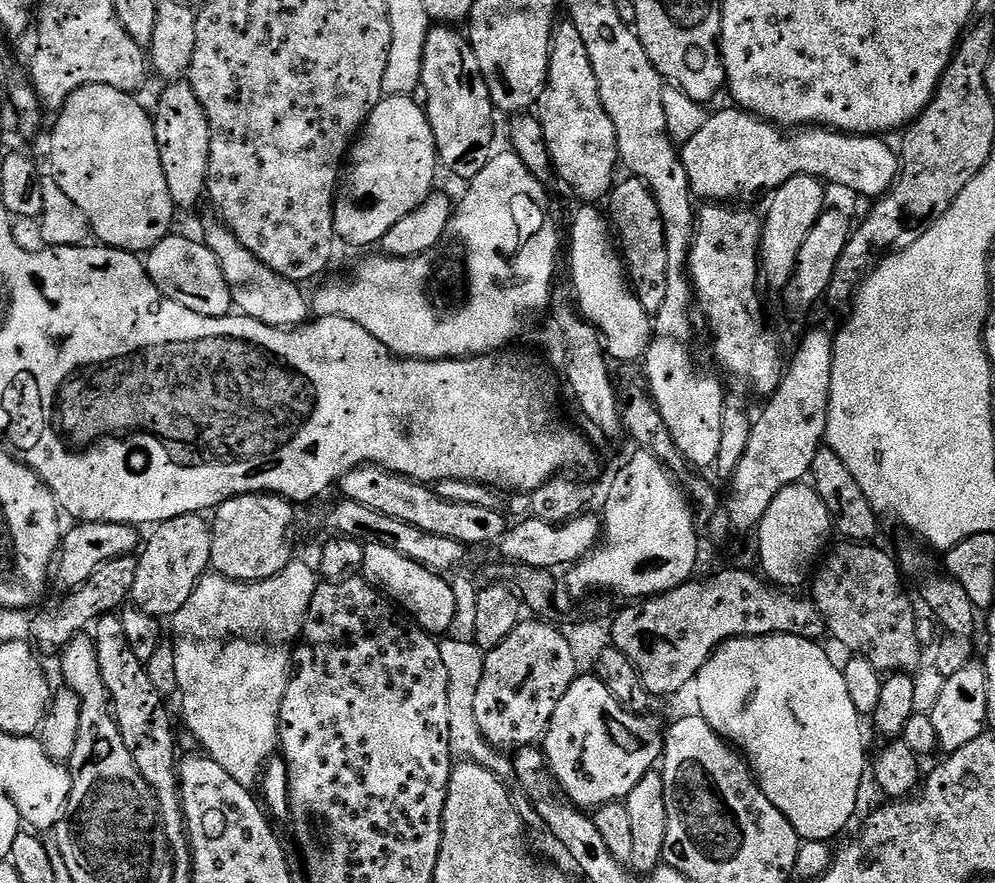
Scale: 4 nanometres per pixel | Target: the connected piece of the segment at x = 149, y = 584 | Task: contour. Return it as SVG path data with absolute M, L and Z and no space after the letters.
M203 515L179 516L168 520L155 529L152 541L144 548L144 557L139 557L138 571L136 573L135 591L140 594L144 603L143 611L152 618L172 616L175 612L183 613L188 607L188 600L194 594L198 582L209 571L208 563L212 560L212 532Z

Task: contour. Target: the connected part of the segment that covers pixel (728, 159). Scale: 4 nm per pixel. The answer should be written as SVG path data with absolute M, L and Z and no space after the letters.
M735 110L736 112L720 112L716 117L705 119L703 128L697 130L697 132L691 133L687 137L688 145L685 146L684 152L682 148L682 159L686 170L688 171L688 183L691 191L695 193L697 197L708 196L704 198L711 198L716 202L724 202L729 198L727 196L736 196L739 192L772 192L775 193L777 190L783 188L786 182L790 182L790 178L795 176L815 176L821 181L829 182L833 180L836 184L845 184L848 188L857 188L864 196L876 196L880 198L885 195L895 185L901 171L902 171L902 160L896 157L896 152L887 144L887 139L881 138L876 134L849 134L844 130L833 130L828 126L804 126L791 136L791 131L785 130L783 127L777 126L775 123L769 122L755 114L749 114L744 110Z

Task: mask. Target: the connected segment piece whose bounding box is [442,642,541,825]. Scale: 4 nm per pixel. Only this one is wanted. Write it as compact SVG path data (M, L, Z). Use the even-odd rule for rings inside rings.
M456 642L451 648L442 650L443 661L446 662L447 670L451 675L451 686L448 687L450 698L450 750L455 763L474 764L490 770L502 781L509 790L510 800L520 815L521 821L527 825L541 823L537 809L534 807L532 795L519 780L511 757L501 749L493 748L478 726L475 703L478 702L478 688L484 675L484 662L486 659L485 649L481 649L472 642Z

